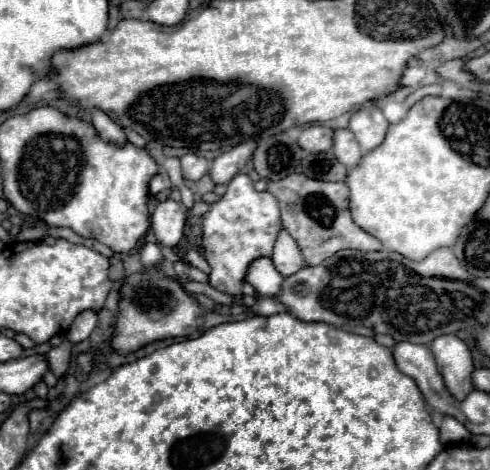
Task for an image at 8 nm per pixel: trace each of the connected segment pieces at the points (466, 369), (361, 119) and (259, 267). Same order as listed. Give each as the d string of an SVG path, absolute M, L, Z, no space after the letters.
M441 335L429 345L437 369L445 381L447 391L457 399L465 399L467 393L473 389L471 385L471 351L457 335Z
M373 105L355 111L349 121L349 129L355 135L363 153L369 153L371 149L375 149L377 145L383 143L387 127L389 127L389 123L383 117L381 109L373 107Z
M261 257L251 263L251 269L247 271L247 283L251 283L263 297L277 297L281 293L283 275L275 269L271 259Z

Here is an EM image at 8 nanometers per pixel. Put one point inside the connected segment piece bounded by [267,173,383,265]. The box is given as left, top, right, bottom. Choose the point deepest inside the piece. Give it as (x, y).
(316, 213)

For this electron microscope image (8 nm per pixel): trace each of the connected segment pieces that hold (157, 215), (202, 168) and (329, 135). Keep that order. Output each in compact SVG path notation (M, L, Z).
M173 199L159 201L151 213L151 231L157 237L157 243L167 247L177 247L183 239L185 229L185 207Z
M187 153L181 157L181 169L185 179L201 179L209 171L209 161L201 155Z
M311 125L301 131L299 145L309 153L323 153L333 147L333 129L327 125Z

